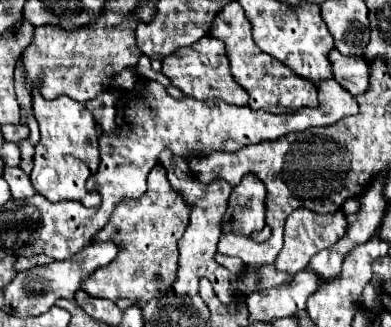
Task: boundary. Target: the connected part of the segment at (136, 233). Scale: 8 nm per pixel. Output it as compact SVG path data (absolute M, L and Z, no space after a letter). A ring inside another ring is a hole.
M157 164L149 172L149 188L145 196L133 200L133 198L123 198L111 218L109 218L109 234L105 236L105 228L93 238L93 240L113 240L119 244L121 252L119 256L95 270L87 282L83 282L83 290L89 296L95 298L107 298L107 300L117 300L117 298L129 298L129 300L139 300L139 302L149 302L153 298L165 296L165 292L175 284L177 280L177 262L179 262L179 246L177 242L181 240L187 224L189 224L189 214L191 214L191 204L183 198L181 192L173 190L173 186L167 180L167 170Z

